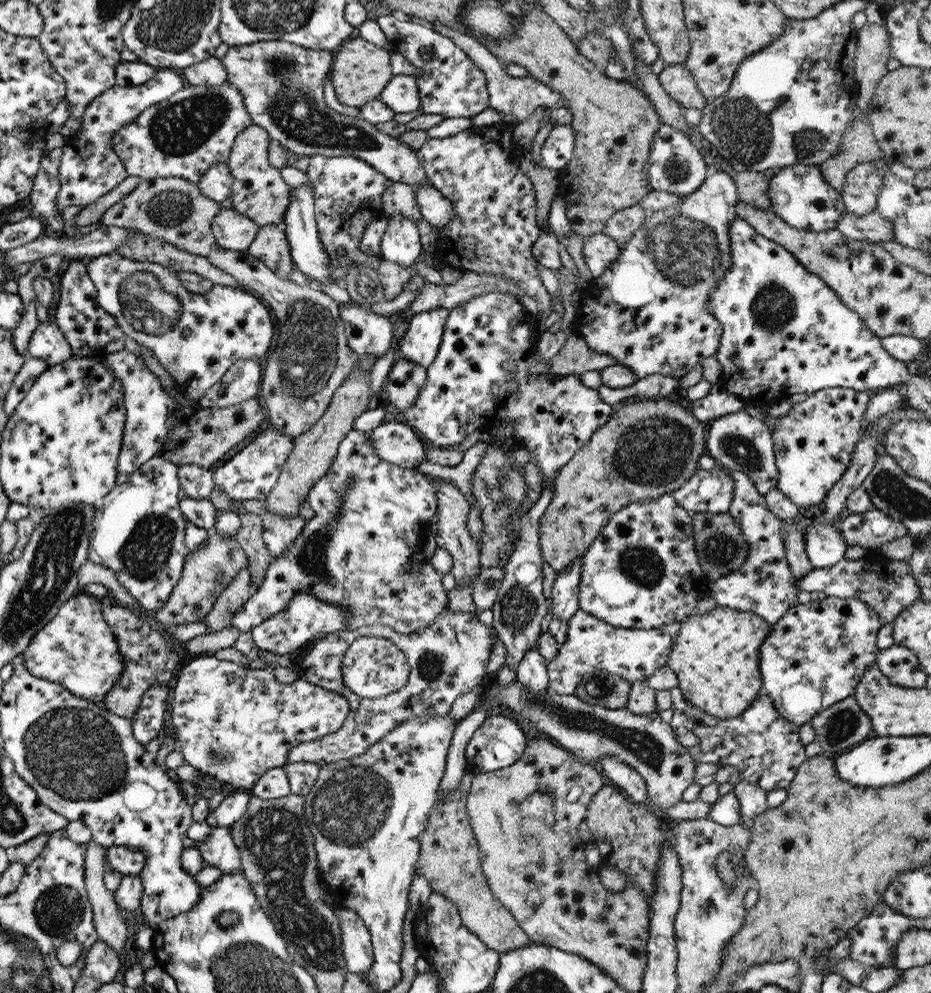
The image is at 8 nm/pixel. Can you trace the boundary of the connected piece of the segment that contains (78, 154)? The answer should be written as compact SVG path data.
M158 69L154 74L154 78L150 78L148 82L140 86L120 87L115 85L109 90L104 91L100 96L87 105L85 113L81 119L81 131L74 137L65 138L65 145L61 148L62 157L59 166L59 179L61 182L60 190L57 194L58 211L63 214L63 209L67 206L85 206L91 202L97 201L104 194L109 193L116 188L129 174L121 161L121 158L114 153L112 149L112 136L120 127L133 123L136 117L149 106L154 106L157 102L170 98L175 92L183 90L186 82L181 74L174 69Z

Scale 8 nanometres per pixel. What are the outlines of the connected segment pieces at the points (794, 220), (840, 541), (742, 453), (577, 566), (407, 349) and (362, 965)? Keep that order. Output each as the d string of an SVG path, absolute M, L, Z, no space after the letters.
M795 164L794 166L784 166L770 179L769 192L771 209L780 219L798 230L827 231L834 229L837 220L842 216L842 213L847 210L844 198L841 196L840 191L834 190L824 180L820 166L820 164Z
M811 520L803 524L806 555L816 569L829 568L845 559L847 542L833 524L814 524Z
M745 411L720 416L710 422L706 438L707 455L717 460L719 466L747 474L764 496L777 488L779 472L775 463L773 436L764 421L748 415Z
M576 558L568 570L562 570L554 581L550 604L554 611L553 618L568 622L573 614L580 610L579 584L581 581L582 558Z
M445 308L415 314L400 341L402 356L427 369L438 354L448 315Z
M334 907L334 912L339 916L341 947L346 966L351 973L360 976L374 965L374 951L369 928L357 913L349 908Z

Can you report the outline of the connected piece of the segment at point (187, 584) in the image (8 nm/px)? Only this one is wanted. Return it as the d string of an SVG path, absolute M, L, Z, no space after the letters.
M211 530L204 546L196 552L189 552L181 580L174 587L166 604L153 613L153 618L160 625L166 624L166 626L184 626L192 622L204 623L216 599L228 583L232 582L246 567L246 563L248 563L246 552L242 550L235 538L224 537Z

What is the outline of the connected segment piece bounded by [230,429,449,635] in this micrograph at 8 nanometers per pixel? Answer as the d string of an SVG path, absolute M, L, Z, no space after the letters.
M352 429L339 444L337 455L328 472L314 484L308 496L308 505L314 511L313 519L305 522L302 533L286 549L284 555L273 556L262 584L236 614L232 614L230 626L243 632L270 616L284 610L297 591L312 593L345 610L344 634L351 634L362 626L390 626L400 635L413 635L428 628L440 611L448 607L449 591L442 587L442 577L432 563L412 567L410 558L416 554L419 542L428 536L431 519L437 512L435 481L416 469L384 462L375 452L369 440L369 432Z

